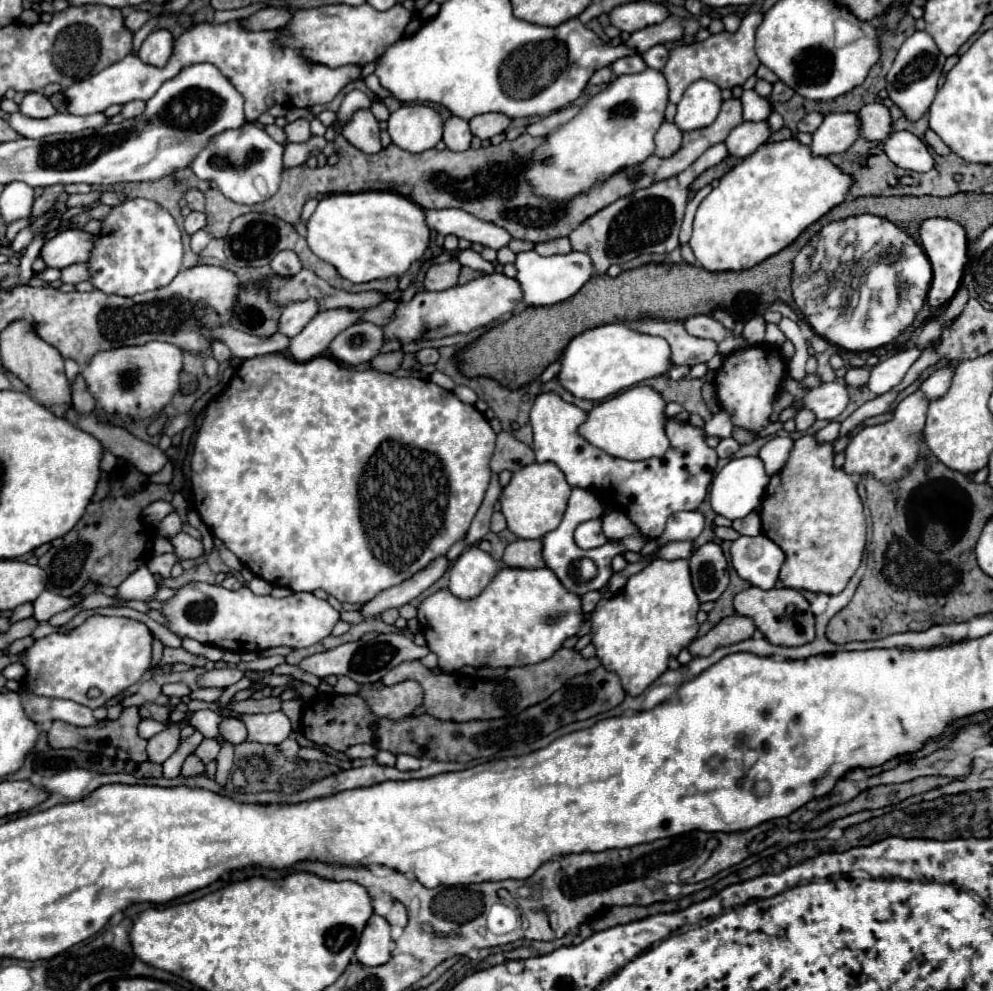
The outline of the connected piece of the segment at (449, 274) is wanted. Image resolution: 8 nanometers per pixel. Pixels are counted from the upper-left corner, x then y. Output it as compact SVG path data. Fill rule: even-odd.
M449 261L443 265L431 265L425 273L423 285L427 291L445 291L451 289L453 285L457 285L457 277L459 277L459 261Z

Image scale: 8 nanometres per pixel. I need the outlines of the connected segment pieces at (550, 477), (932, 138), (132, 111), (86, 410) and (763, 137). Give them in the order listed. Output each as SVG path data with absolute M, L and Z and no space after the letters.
M533 463L529 467L521 467L511 475L509 485L503 489L499 501L501 501L501 513L507 519L507 529L515 533L519 539L541 539L549 531L557 529L567 501L569 501L571 487L565 481L565 475L555 463Z
M927 129L927 133L925 133L925 143L935 151L935 153L939 153L939 155L949 155L951 153L951 149L941 141L941 137L935 133L935 131L931 131L931 129Z
M131 101L131 103L125 103L125 105L123 105L121 115L123 115L125 119L133 119L133 117L141 115L143 111L145 111L145 101Z
M81 377L75 379L71 395L73 395L75 413L79 413L79 415L91 415L91 411L95 409L95 403L93 403L93 397L85 391L85 383L83 383Z
M759 121L759 123L743 123L743 125L737 125L729 137L725 139L725 145L727 145L727 151L729 155L733 157L747 157L751 153L757 151L759 145L763 145L769 137L769 127L767 127L767 121Z

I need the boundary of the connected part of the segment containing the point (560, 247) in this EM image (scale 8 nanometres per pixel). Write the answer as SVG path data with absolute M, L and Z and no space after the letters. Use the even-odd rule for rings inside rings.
M561 237L561 239L553 239L549 243L539 243L535 245L535 251L539 255L555 255L555 253L571 253L573 251L573 245L567 237Z

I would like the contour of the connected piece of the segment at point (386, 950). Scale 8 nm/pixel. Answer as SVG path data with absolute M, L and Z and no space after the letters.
M373 915L361 935L355 959L365 967L379 967L391 959L391 927L389 923Z

